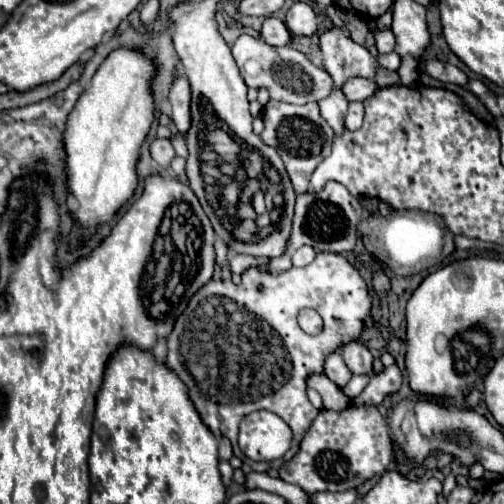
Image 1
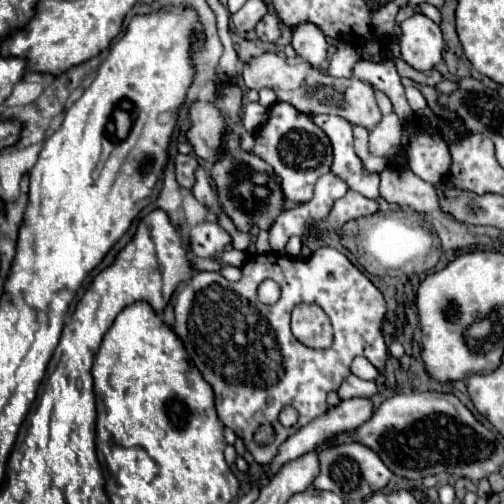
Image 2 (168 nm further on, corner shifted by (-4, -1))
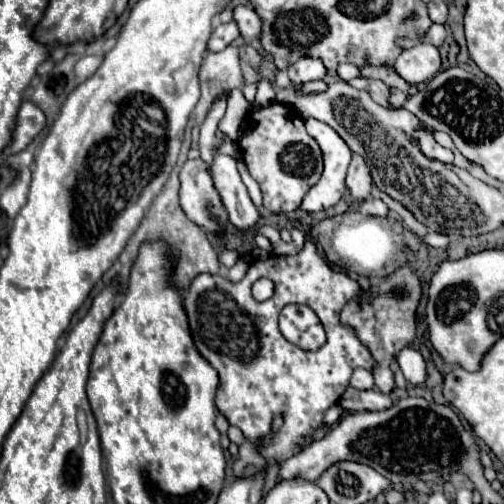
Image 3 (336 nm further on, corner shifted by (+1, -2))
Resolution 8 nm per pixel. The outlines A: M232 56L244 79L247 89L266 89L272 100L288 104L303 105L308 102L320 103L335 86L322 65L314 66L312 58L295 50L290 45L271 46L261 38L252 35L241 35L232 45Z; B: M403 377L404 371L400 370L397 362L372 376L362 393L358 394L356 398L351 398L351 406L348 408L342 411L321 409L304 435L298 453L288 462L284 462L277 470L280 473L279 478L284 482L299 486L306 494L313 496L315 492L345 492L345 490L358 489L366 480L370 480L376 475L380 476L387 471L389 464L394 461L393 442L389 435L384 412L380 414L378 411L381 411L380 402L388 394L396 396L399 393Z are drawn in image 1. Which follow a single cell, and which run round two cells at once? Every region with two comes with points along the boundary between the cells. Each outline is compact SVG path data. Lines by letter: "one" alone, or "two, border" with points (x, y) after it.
A: one
B: two, border (351, 405), (374, 405), (379, 408)

